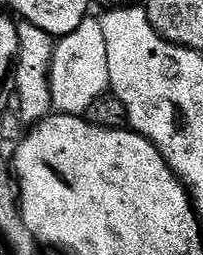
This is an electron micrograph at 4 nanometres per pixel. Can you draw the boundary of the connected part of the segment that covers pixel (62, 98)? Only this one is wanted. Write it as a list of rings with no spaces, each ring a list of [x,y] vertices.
[[[86,17],[75,32],[62,36],[54,46],[52,65],[49,67],[54,110],[58,114],[82,116],[92,101],[108,92],[109,81],[110,65],[102,25],[98,18]]]

